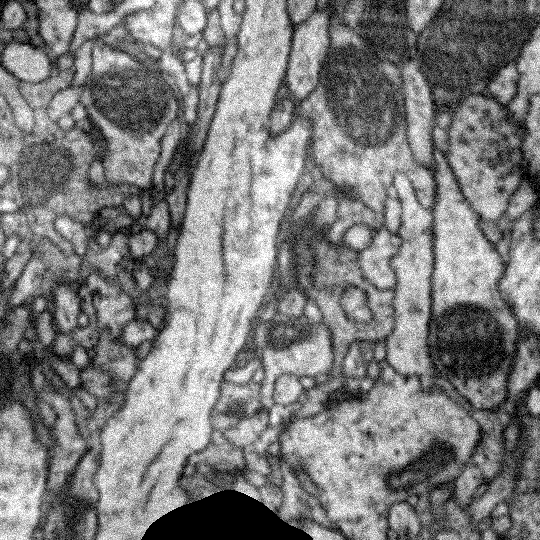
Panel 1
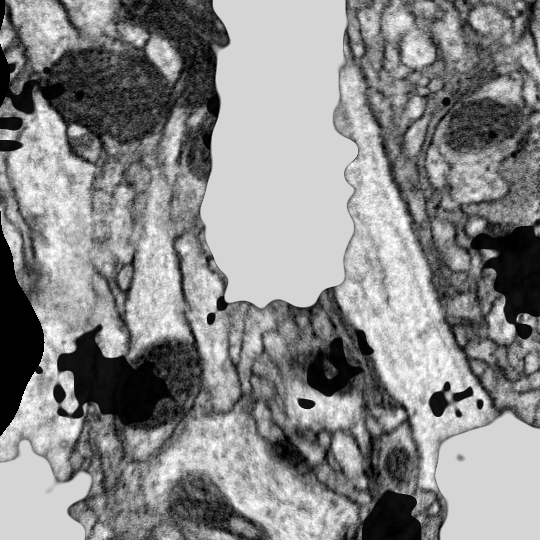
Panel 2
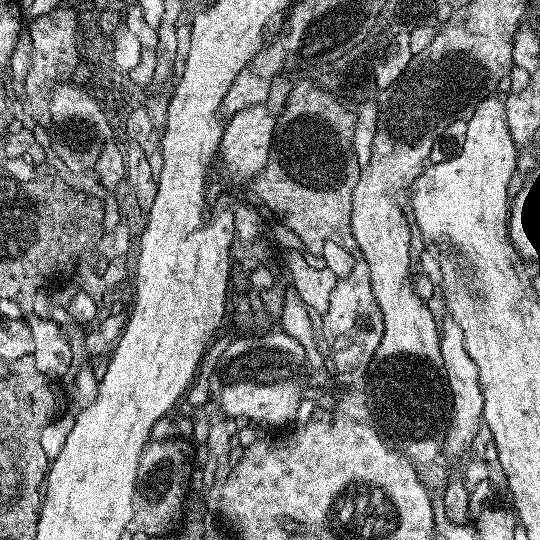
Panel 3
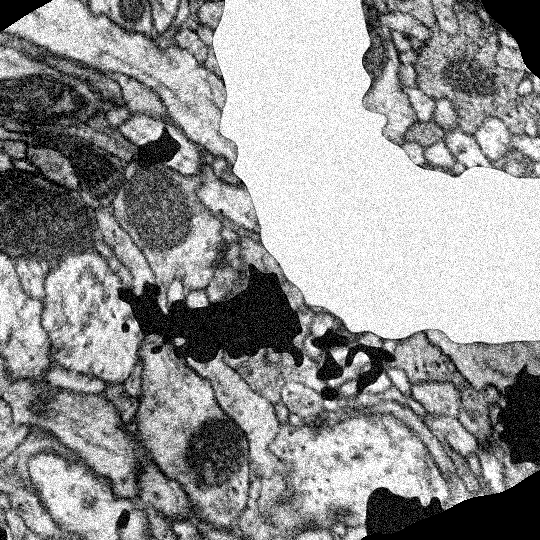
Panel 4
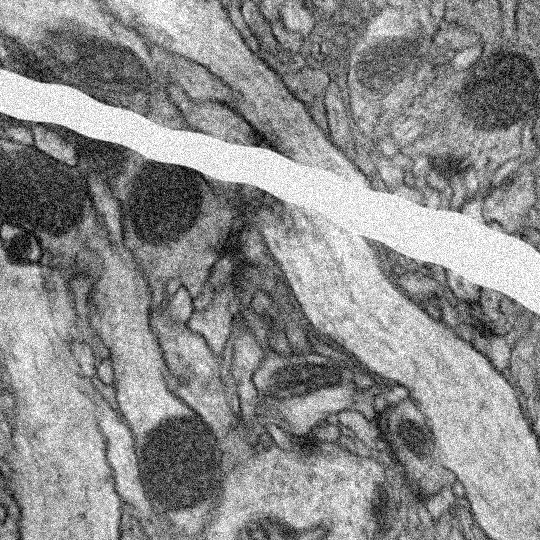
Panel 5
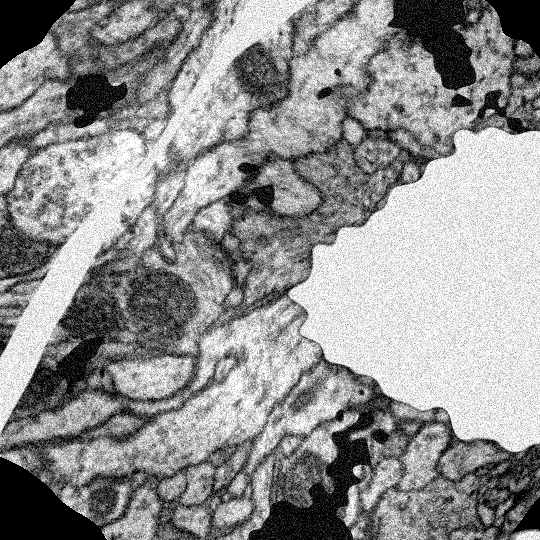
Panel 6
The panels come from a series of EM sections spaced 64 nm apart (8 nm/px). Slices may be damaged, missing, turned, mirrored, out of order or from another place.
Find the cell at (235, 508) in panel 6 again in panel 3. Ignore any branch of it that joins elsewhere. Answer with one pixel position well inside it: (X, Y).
(126, 45)

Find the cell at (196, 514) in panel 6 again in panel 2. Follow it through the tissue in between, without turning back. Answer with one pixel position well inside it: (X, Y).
(398, 20)

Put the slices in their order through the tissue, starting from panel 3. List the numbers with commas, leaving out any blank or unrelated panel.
3, 5, 2, 1, 4, 6

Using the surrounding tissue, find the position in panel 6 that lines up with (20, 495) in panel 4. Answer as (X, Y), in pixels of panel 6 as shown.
(83, 8)

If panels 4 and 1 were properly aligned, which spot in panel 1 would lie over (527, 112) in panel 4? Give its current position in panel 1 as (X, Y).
(20, 229)

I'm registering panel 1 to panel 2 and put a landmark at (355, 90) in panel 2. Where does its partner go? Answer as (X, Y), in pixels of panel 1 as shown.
(242, 47)

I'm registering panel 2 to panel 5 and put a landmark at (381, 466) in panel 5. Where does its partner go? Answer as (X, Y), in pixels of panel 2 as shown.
(357, 506)

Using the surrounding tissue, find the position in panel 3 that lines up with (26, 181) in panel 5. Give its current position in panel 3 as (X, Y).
(431, 88)

